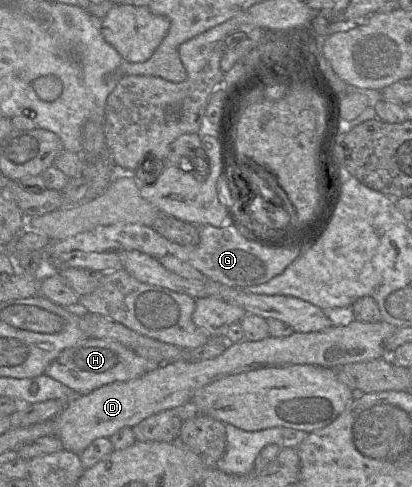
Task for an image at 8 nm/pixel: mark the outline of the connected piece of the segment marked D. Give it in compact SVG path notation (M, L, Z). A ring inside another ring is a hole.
M353 320L346 326L331 326L318 332L300 333L294 331L293 334L285 337L273 337L270 335L260 341L248 341L244 338L244 340L237 343L228 343L224 352L212 359L201 361L174 361L160 365L157 369L135 379L113 382L99 387L89 394L74 396L64 409L53 419L54 436L60 439L64 450L80 454L97 438L110 438L121 428L133 427L149 416L184 405L191 400L196 390L225 376L262 368L299 364L338 368L350 363L367 362L383 358L387 356L385 341L396 329L395 326L384 321L360 322Z

